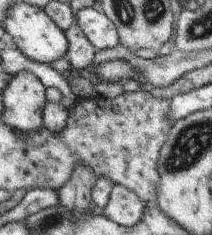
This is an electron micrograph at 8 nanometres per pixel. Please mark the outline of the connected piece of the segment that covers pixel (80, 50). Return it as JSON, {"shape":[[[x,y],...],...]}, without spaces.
{"shape":[[[77,24],[66,30],[66,34],[70,44],[66,58],[73,69],[83,73],[95,64],[99,50]]]}

